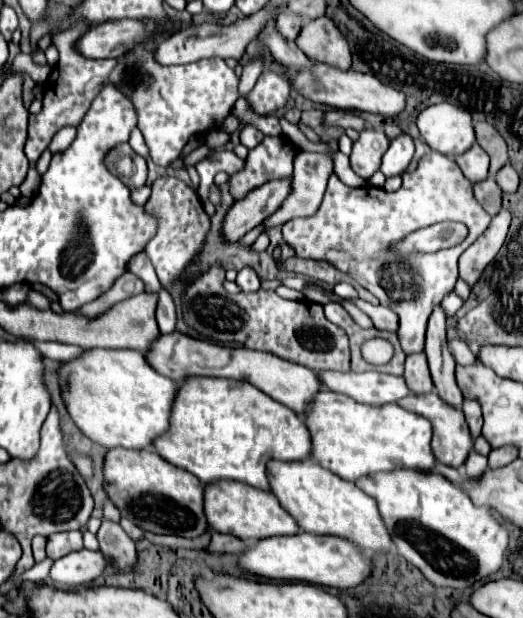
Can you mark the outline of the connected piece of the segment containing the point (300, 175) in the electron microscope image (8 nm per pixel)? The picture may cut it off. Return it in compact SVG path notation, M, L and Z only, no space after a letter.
M332 139L328 141L328 151L326 153L308 153L308 151L300 151L296 155L296 159L293 162L293 182L292 182L292 191L290 195L284 199L282 207L270 215L264 223L272 227L278 227L282 225L284 221L290 221L294 217L312 217L318 207L320 207L320 201L322 201L322 195L326 191L326 183L328 183L328 177L332 173L332 155L328 153L336 153L338 151L338 141Z

